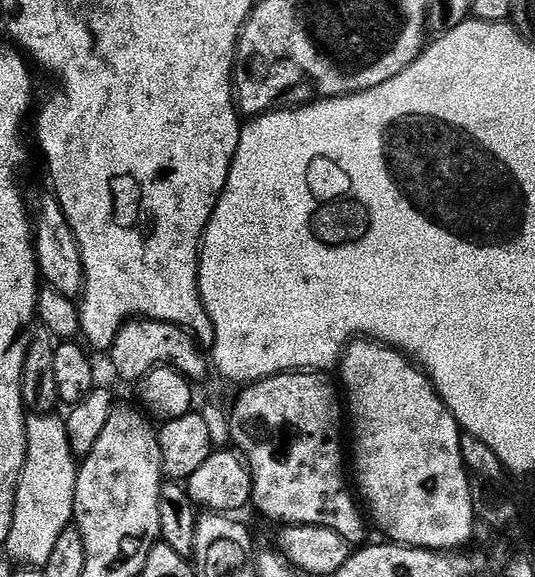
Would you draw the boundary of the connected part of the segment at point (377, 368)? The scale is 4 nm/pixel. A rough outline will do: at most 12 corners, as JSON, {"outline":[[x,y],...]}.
{"outline":[[347,343],[350,470],[398,546],[467,547],[462,431],[427,374]]}

